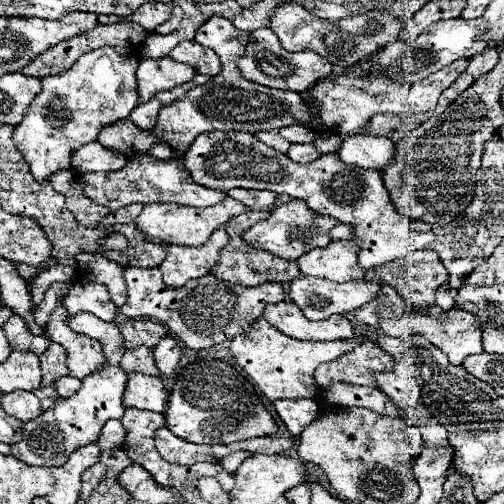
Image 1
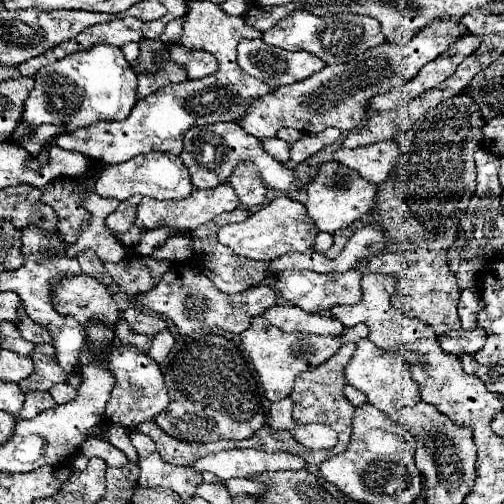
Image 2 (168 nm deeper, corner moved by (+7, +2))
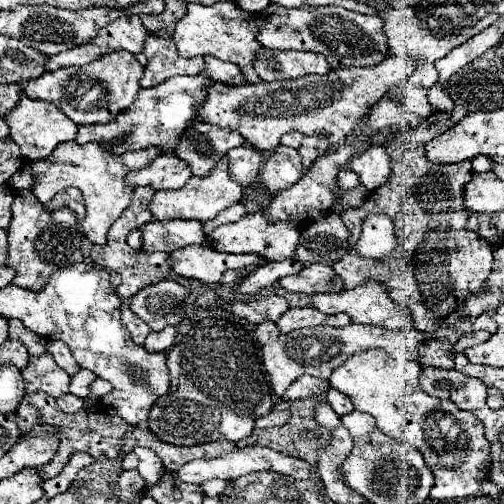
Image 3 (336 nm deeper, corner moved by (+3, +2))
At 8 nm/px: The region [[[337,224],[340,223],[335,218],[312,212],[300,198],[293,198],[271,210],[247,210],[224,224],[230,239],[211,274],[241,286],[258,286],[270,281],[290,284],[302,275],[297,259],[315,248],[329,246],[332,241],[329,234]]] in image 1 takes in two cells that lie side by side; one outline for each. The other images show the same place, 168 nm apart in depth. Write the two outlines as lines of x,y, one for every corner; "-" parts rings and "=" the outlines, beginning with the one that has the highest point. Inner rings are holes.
293,198
286,204
273,207
270,210
269,218
260,220
257,224
251,226
243,234
244,241
255,249
266,250
275,255
275,257
284,260
297,261
307,252
315,248
325,248
332,241
331,229
340,224
332,217
324,217
323,214
314,213
307,203
300,201
300,198
=
247,210
239,216
230,218
227,223
224,224
225,231
228,232
230,239
226,246
221,251
220,260
217,265
211,270
211,274
219,280
240,284
241,286
258,286
265,282
280,282
282,284
290,284
302,272
299,270
299,266
294,260
284,260
271,254
266,250
255,249
254,246
248,245
244,241
243,234
247,230
251,229
251,226
269,218
270,210

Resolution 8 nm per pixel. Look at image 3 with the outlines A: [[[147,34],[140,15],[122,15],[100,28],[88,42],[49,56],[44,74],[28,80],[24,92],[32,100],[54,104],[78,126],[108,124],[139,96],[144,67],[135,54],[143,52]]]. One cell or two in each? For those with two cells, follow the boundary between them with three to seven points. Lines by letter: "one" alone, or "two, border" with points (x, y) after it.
A: two, border (134, 55), (124, 49), (115, 49), (83, 65), (73, 64), (45, 71)

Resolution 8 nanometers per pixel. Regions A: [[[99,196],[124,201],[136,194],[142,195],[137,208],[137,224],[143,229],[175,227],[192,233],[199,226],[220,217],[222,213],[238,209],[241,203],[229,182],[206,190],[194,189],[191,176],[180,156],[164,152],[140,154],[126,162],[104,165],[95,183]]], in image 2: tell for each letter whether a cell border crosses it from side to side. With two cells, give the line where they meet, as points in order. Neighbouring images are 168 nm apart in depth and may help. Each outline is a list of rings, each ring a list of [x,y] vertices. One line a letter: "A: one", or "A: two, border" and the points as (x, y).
A: two, border (194, 190), (179, 199), (142, 197)

